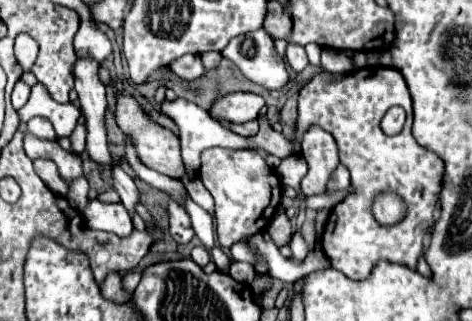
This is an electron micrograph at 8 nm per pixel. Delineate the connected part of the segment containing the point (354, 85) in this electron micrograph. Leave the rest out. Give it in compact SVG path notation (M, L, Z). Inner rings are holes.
M382 67L382 71L372 69L372 73L352 71L336 75L322 71L314 75L298 95L294 141L300 143L312 125L322 127L336 139L340 161L352 177L352 191L332 209L322 235L322 249L330 265L350 279L370 277L378 261L392 261L416 269L424 253L424 233L434 225L434 207L440 193L444 163L412 137L412 99L402 73L392 67ZM394 105L404 107L408 119L402 133L388 137L380 129L380 119ZM378 193L396 193L402 197L406 205L402 221L378 225L372 213Z

